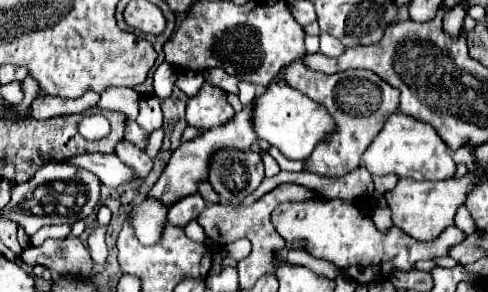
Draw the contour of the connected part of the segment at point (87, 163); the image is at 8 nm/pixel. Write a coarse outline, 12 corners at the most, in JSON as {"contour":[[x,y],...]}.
{"contour":[[116,153],[78,155],[78,167],[94,171],[106,187],[134,179],[134,169]]}

